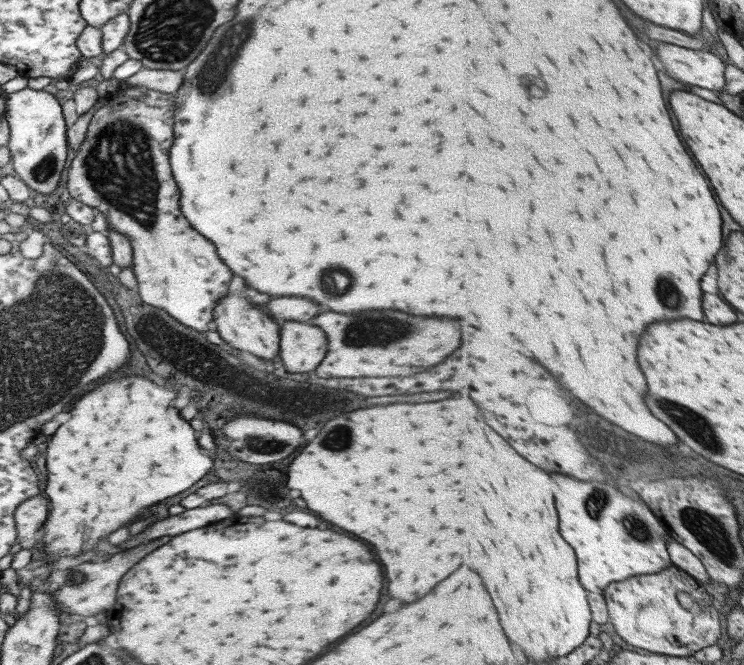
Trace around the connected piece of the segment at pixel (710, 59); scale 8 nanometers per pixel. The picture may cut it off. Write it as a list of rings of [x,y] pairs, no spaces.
[[[662,44],[658,54],[672,78],[717,92],[726,90],[728,64],[720,55],[676,44]]]

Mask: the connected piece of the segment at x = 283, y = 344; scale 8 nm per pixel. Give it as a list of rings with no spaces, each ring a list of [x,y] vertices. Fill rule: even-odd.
[[[285,321],[280,326],[279,356],[288,373],[312,373],[323,362],[327,352],[324,330],[311,321]]]

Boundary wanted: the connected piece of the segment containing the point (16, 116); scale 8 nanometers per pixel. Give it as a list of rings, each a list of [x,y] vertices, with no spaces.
[[[26,87],[8,94],[5,117],[9,124],[7,147],[16,176],[31,190],[36,190],[44,196],[54,194],[68,154],[67,129],[60,101],[45,90]]]

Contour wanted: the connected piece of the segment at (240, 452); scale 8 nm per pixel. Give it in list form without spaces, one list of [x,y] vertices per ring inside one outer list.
[[[240,416],[240,418],[232,420],[230,424],[224,424],[222,430],[228,436],[227,442],[230,442],[228,452],[250,464],[278,462],[278,460],[290,456],[302,442],[302,432],[296,426],[286,424],[286,422],[262,420],[262,418],[254,418],[254,416]]]

